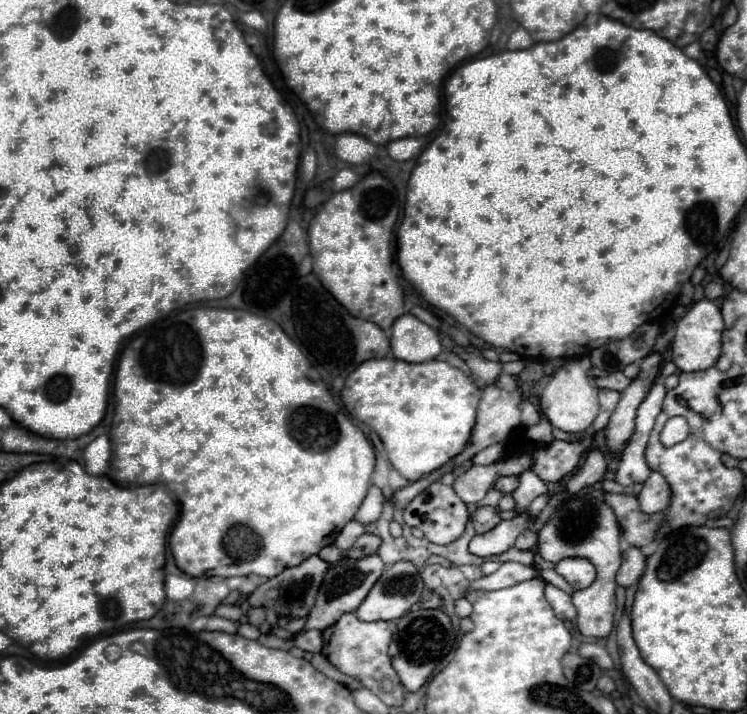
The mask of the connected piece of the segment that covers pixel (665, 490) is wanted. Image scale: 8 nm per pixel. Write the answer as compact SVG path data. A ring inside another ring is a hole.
M653 472L647 482L643 484L643 490L639 492L637 500L639 506L643 508L643 512L647 514L655 514L655 512L663 512L669 506L669 498L671 498L671 490L667 480L659 474Z

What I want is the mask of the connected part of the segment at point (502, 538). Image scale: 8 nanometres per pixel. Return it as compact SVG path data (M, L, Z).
M517 514L513 516L511 520L501 520L491 532L485 532L485 534L477 534L471 544L469 544L469 550L481 558L487 558L487 556L497 556L505 550L509 550L517 536L521 532L525 532L527 528L531 528L531 524L535 522L535 518L531 514Z

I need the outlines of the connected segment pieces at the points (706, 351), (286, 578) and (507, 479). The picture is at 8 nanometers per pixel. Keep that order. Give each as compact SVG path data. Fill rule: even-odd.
M701 300L693 304L693 308L677 322L677 328L675 328L675 338L671 346L671 356L675 366L683 372L711 368L721 354L721 332L723 332L721 310L711 300Z
M311 556L299 566L285 568L277 578L271 578L265 586L259 586L255 590L255 594L249 594L249 598L247 598L249 606L265 608L265 622L259 626L259 630L261 632L271 630L271 626L275 626L277 620L283 616L287 616L291 620L307 618L307 612L311 612L311 608L315 606L315 596L321 588L323 576L327 574L327 568L329 568L329 564L325 560L321 560L319 556Z
M503 476L503 480L499 480L499 484L495 484L495 490L503 492L503 494L513 494L517 484L519 484L517 476Z

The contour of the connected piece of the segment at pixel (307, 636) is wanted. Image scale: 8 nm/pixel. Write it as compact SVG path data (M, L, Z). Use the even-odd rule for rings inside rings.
M305 630L301 636L297 636L297 638L293 638L293 640L283 640L279 648L289 650L291 646L297 646L297 648L307 650L307 652L321 652L323 636L321 636L319 630Z

